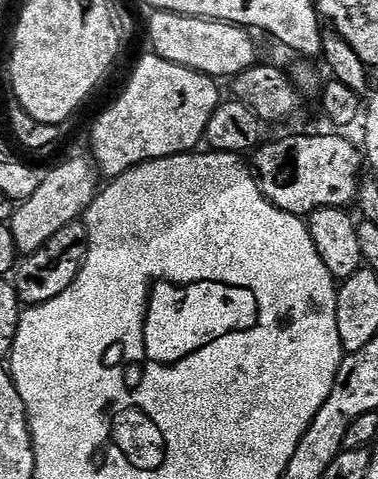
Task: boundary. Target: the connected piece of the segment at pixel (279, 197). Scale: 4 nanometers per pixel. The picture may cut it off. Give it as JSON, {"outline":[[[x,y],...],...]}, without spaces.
{"outline":[[[332,133],[336,135],[288,135],[285,139],[280,139],[277,143],[265,142],[263,146],[255,152],[254,158],[256,158],[256,163],[254,162],[254,171],[258,176],[258,182],[262,190],[264,190],[264,196],[266,196],[272,204],[274,204],[278,209],[282,209],[286,213],[291,215],[299,215],[301,217],[307,217],[315,213],[318,209],[326,209],[327,207],[342,207],[347,208],[350,205],[357,202],[357,195],[359,193],[360,185],[362,182],[362,174],[360,175],[360,163],[362,167],[362,151],[359,146],[356,147],[348,139],[343,139],[343,134]]]}

